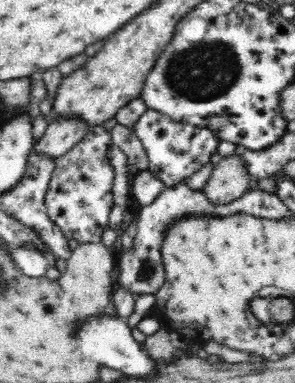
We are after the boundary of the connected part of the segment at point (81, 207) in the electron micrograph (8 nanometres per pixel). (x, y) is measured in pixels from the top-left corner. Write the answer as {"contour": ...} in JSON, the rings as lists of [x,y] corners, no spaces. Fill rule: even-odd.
{"contour":[[[92,126],[92,128],[89,128],[84,134],[84,138],[76,144],[76,146],[73,146],[66,154],[63,154],[62,156],[59,156],[58,158],[55,158],[55,166],[54,170],[52,171],[52,176],[50,177],[50,182],[48,182],[48,190],[46,190],[46,194],[44,196],[44,207],[46,207],[46,213],[48,213],[48,217],[50,217],[50,221],[52,223],[56,224],[58,228],[60,228],[60,232],[64,233],[64,238],[68,240],[76,240],[76,242],[79,245],[87,245],[87,244],[96,244],[96,243],[102,243],[102,236],[108,229],[108,221],[110,213],[113,209],[113,182],[114,182],[114,173],[115,168],[111,165],[111,162],[109,161],[109,158],[107,157],[109,155],[109,148],[112,146],[110,131],[106,130],[104,127],[100,126]]]}

